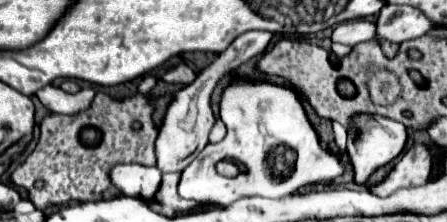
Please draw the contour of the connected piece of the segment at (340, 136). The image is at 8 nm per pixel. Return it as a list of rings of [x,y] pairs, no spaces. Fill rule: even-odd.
[[[336,121],[332,122],[332,127],[336,145],[340,149],[341,153],[346,152],[347,138],[348,138],[347,130]]]

